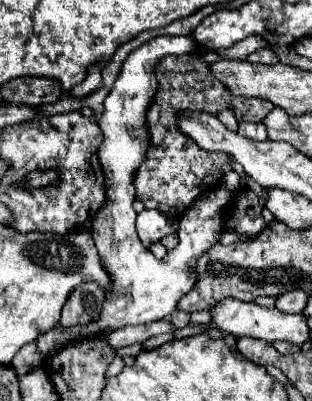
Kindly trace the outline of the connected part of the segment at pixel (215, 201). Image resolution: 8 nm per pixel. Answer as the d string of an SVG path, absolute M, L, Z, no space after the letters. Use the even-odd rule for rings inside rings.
M192 35L152 37L150 41L142 43L126 57L114 87L104 99L104 111L102 117L98 119L98 125L104 133L104 141L98 149L98 157L106 177L106 201L96 213L90 233L100 251L100 257L104 259L104 267L108 267L108 273L112 275L112 289L106 291L104 311L100 315L100 321L92 323L92 327L84 327L80 329L80 333L52 329L46 335L40 335L36 343L44 355L48 355L48 351L54 351L56 347L64 347L64 343L72 339L82 339L84 335L102 335L102 331L108 329L120 329L126 325L146 325L170 317L170 313L178 307L178 301L196 285L198 259L204 257L218 243L222 233L226 233L224 209L234 201L234 193L224 187L216 191L208 191L208 195L202 195L200 199L196 199L196 203L192 203L192 207L188 207L188 211L180 219L180 235L178 235L180 243L172 251L168 251L164 259L156 259L140 243L134 229L136 191L132 181L136 177L138 167L144 163L150 147L146 111L158 91L154 67L166 53L182 55L182 53L192 53L196 49L198 43L196 39L192 39Z

